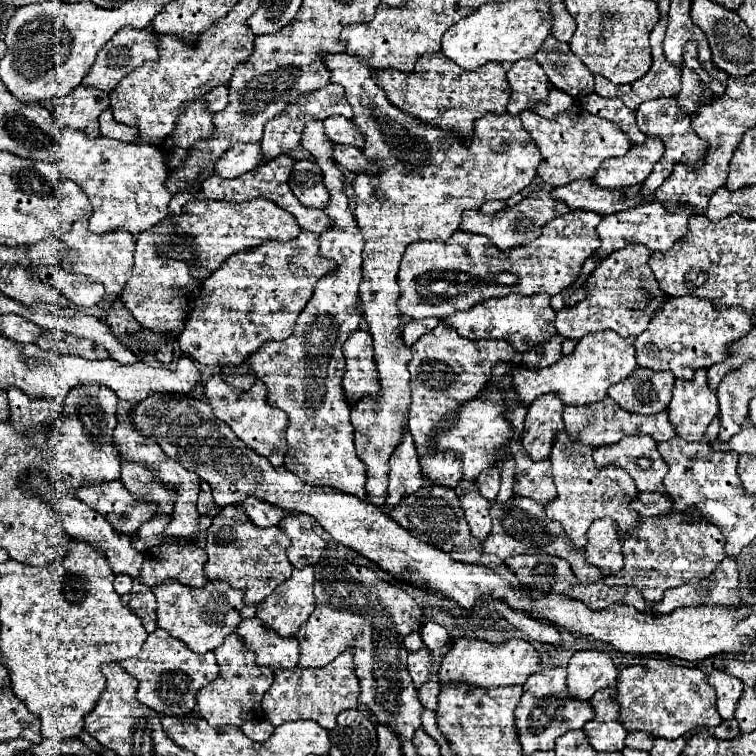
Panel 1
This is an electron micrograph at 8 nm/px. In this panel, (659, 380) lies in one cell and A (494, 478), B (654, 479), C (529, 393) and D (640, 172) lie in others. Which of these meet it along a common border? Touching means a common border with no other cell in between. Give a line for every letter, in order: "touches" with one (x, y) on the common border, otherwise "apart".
A: apart
B: apart
C: touches (620, 381)
D: apart

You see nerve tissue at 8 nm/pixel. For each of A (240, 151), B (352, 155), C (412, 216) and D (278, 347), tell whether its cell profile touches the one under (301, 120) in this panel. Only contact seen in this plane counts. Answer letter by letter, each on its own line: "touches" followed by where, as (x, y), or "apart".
A: touches (260, 150)
B: apart
C: touches (344, 96)
D: touches (304, 128)

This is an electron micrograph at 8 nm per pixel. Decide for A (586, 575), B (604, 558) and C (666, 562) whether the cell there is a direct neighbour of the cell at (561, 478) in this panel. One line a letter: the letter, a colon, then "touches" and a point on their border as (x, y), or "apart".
A: touches (562, 528)
B: touches (613, 523)
C: touches (633, 531)

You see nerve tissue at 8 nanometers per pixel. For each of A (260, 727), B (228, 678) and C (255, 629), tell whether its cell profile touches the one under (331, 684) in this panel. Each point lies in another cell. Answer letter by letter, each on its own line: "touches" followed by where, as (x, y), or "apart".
A: touches (268, 722)
B: touches (264, 694)
C: touches (286, 668)

